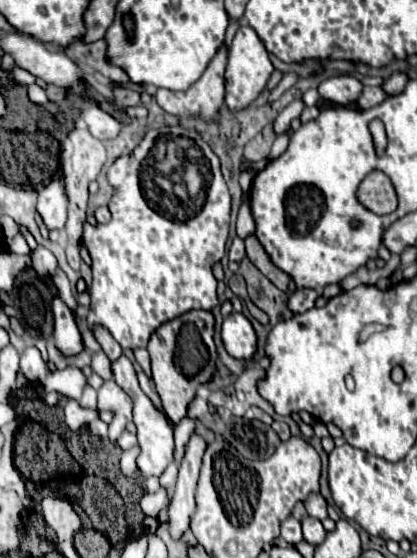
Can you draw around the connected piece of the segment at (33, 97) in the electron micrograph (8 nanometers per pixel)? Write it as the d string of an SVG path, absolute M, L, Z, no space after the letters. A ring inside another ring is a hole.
M36 83L28 85L28 95L30 95L30 101L32 101L32 103L36 103L36 105L44 105L44 103L48 101L48 97L46 97L44 89L42 89L42 87L38 87Z

